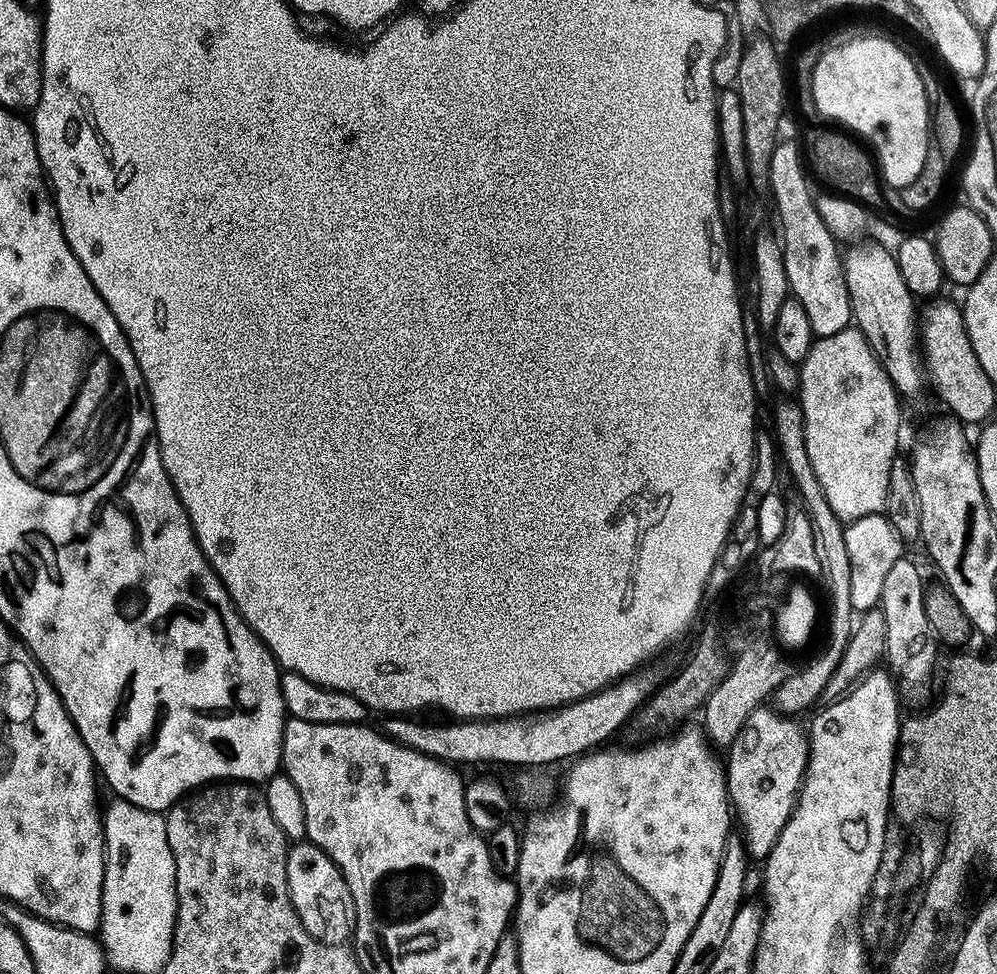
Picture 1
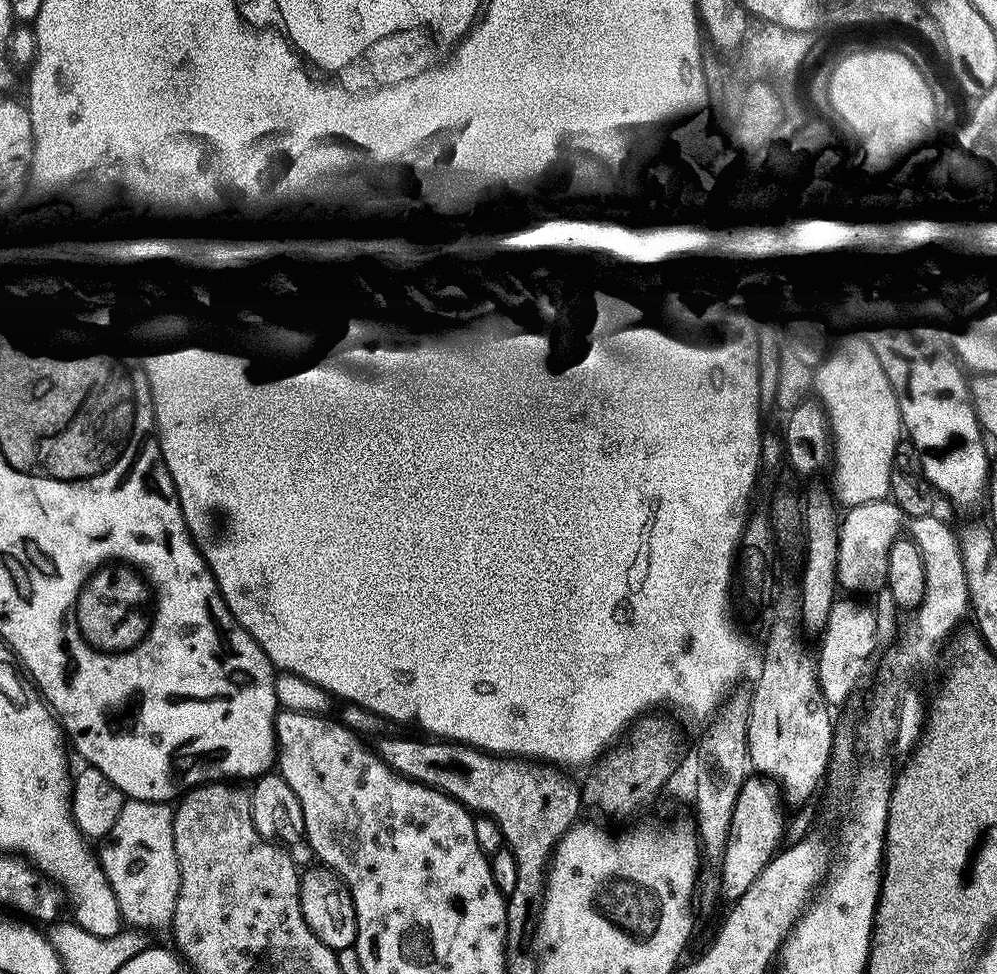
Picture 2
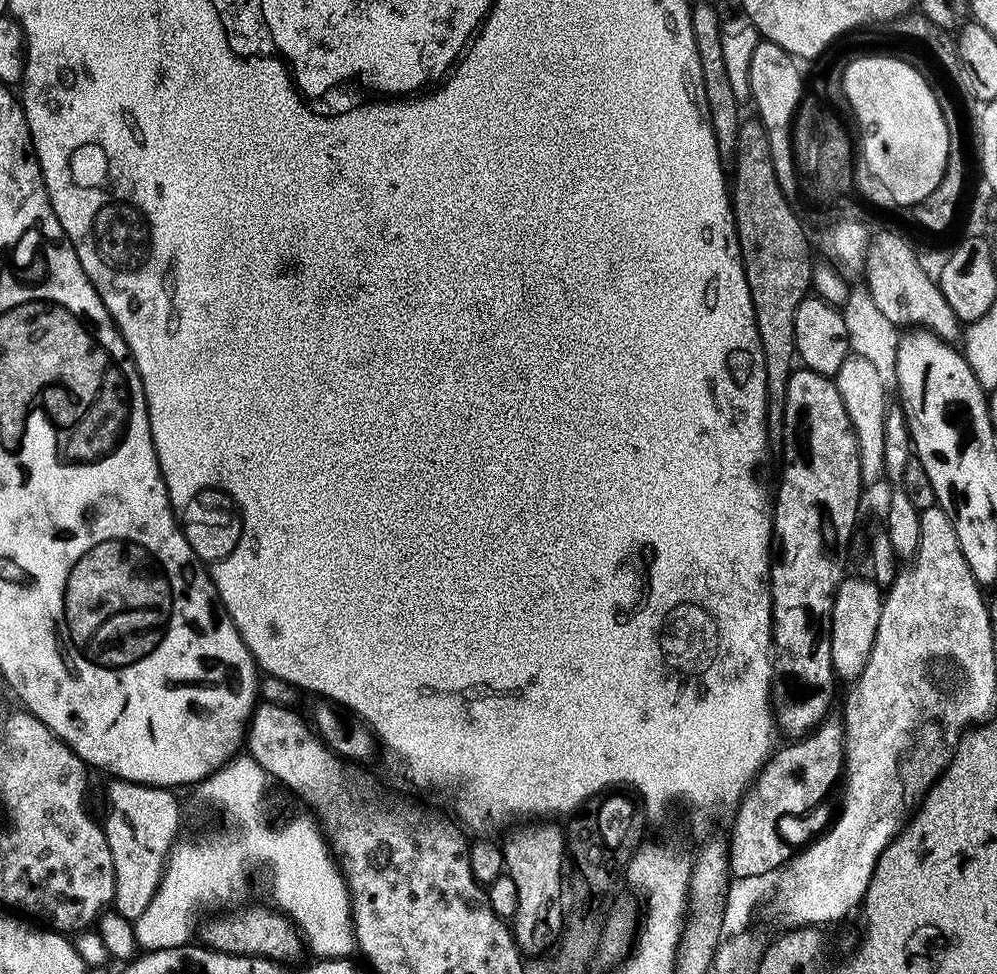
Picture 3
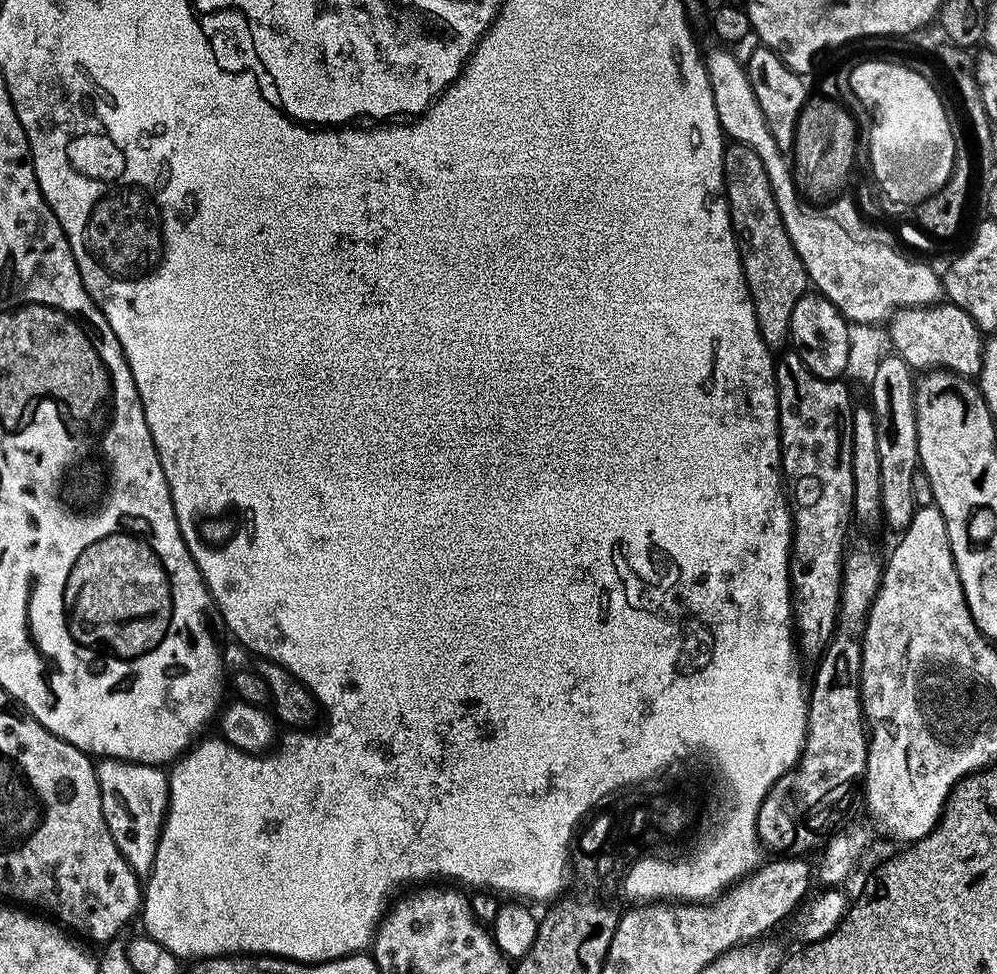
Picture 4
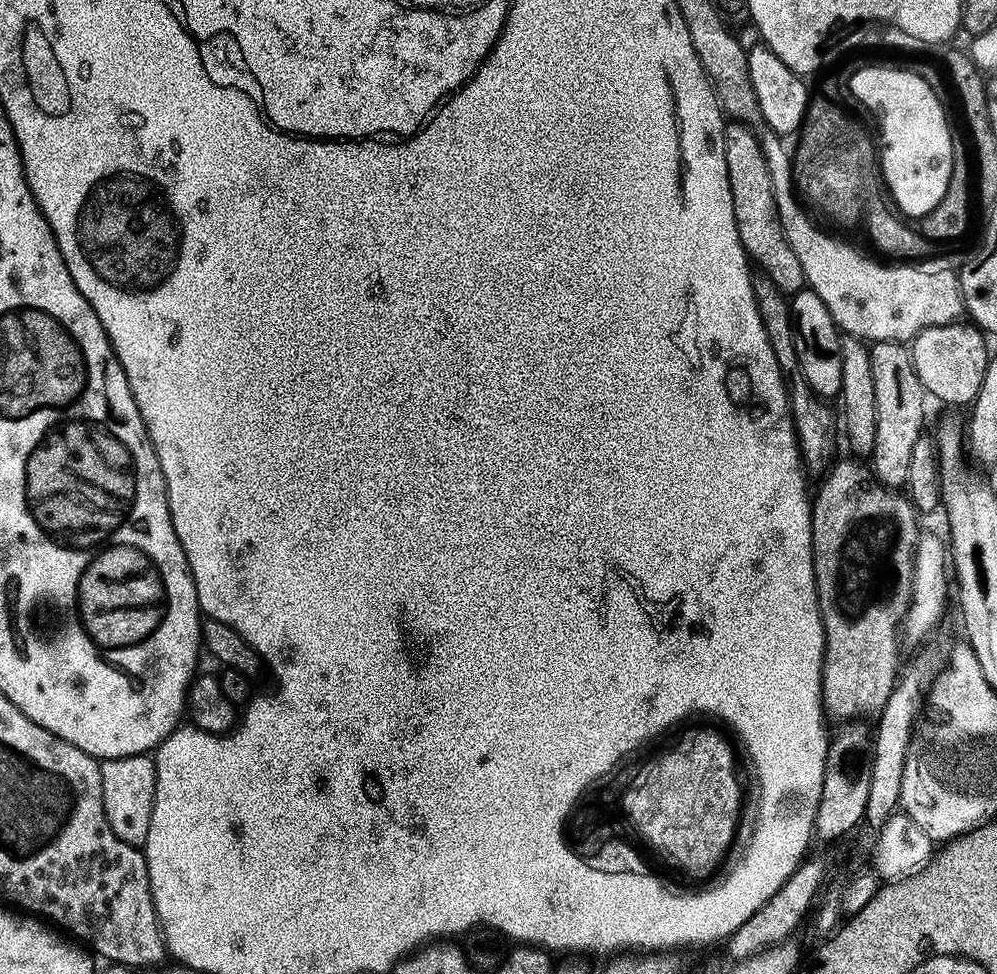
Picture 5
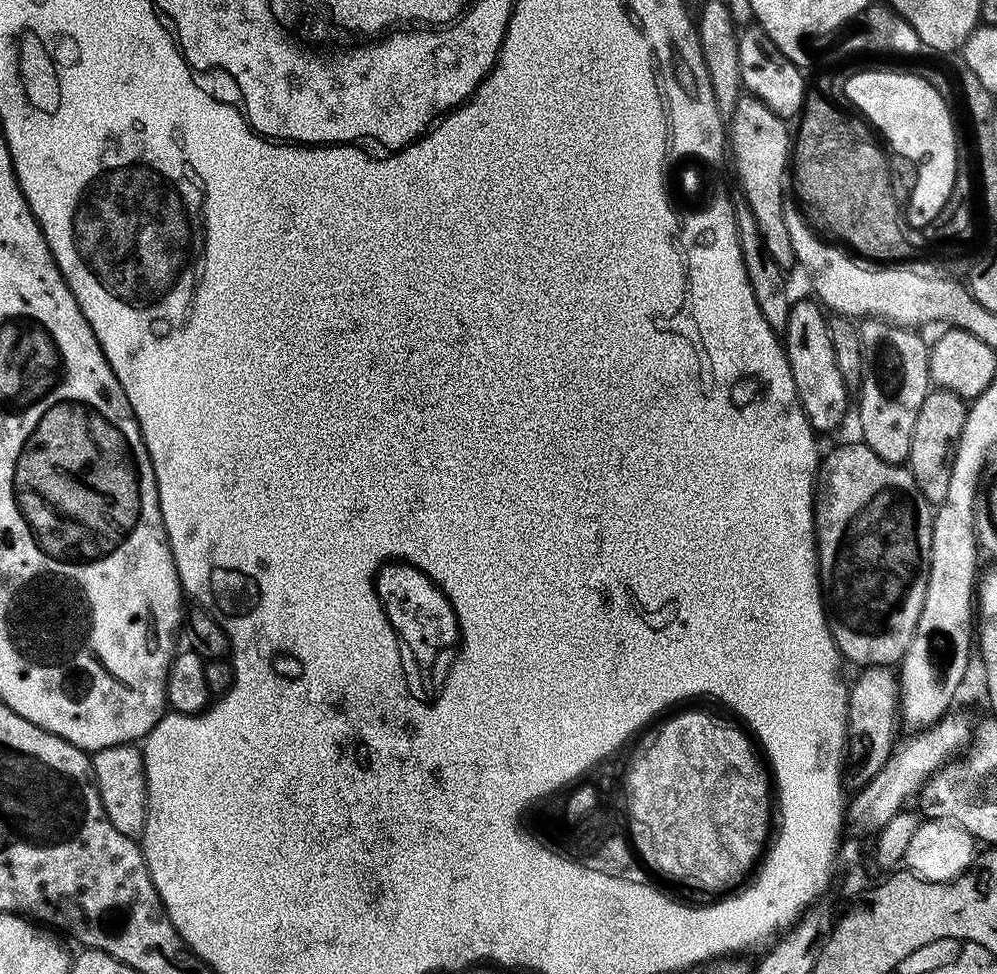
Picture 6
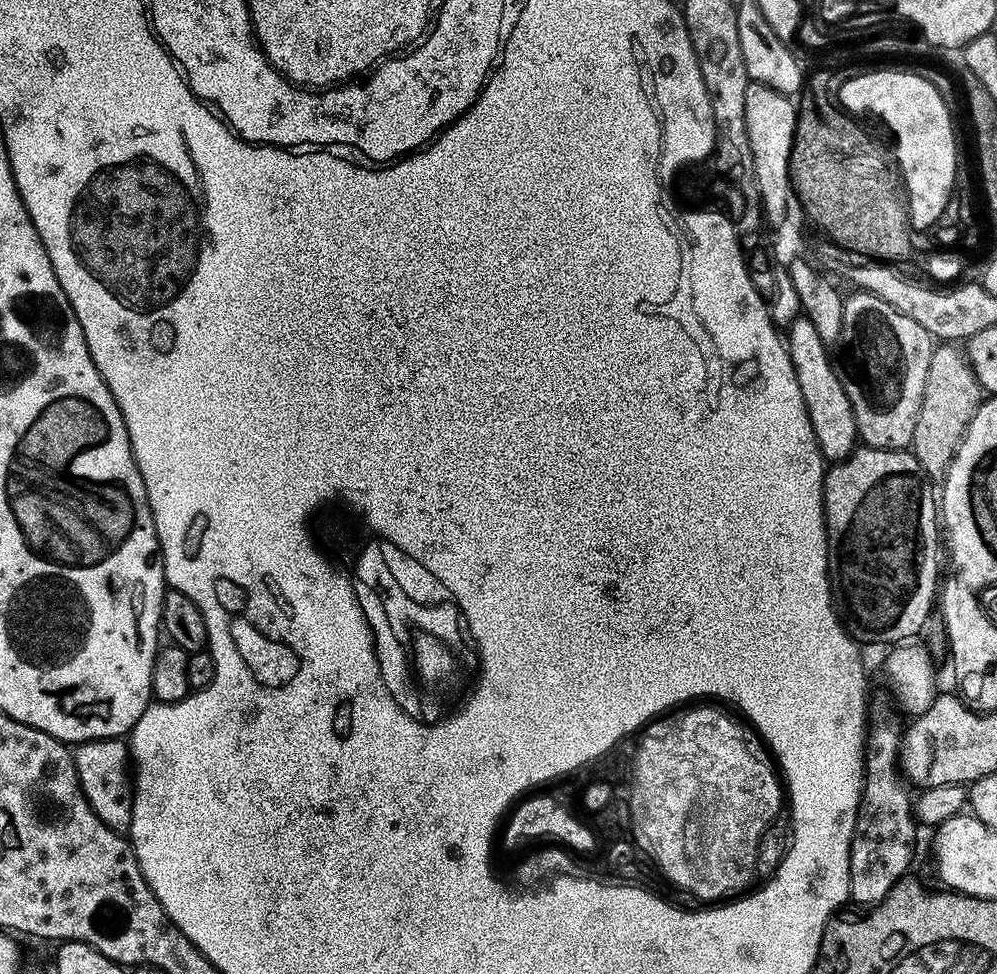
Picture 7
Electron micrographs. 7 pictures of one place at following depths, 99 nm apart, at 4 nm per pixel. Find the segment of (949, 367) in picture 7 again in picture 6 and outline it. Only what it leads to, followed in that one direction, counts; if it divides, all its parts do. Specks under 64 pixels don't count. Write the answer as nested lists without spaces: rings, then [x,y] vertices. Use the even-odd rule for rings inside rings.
[[[936,388],[929,391],[922,402],[922,410],[918,410],[918,418],[914,421],[914,434],[910,438],[906,467],[914,474],[918,490],[922,490],[926,502],[933,506],[946,502],[946,496],[950,493],[952,459],[955,448],[959,446],[959,435],[962,434],[968,409],[965,397],[947,392],[945,388]]]

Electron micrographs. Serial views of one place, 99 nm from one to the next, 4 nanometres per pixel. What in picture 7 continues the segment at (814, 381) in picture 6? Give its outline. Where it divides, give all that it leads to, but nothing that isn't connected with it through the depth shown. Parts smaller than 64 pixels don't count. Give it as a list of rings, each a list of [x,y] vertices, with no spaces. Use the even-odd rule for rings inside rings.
[[[801,314],[786,330],[786,347],[792,359],[794,374],[798,378],[798,386],[802,390],[802,398],[806,402],[810,426],[814,430],[820,453],[828,462],[844,460],[858,444],[856,419],[850,406],[850,398],[846,398],[846,390],[842,390],[842,382],[836,373],[829,345],[818,338],[818,333],[814,331],[814,322]]]

